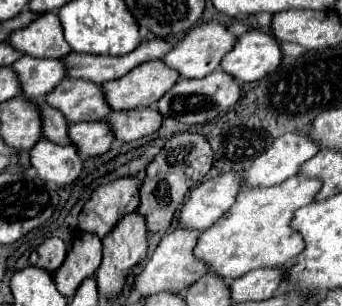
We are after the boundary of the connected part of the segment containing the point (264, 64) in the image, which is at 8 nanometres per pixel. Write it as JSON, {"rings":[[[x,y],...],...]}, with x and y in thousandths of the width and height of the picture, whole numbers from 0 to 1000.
{"rings":[[[725,101],[702,114],[673,173],[655,180],[643,225],[678,245],[696,271],[731,271],[807,232],[825,173],[813,134],[766,101]]]}

